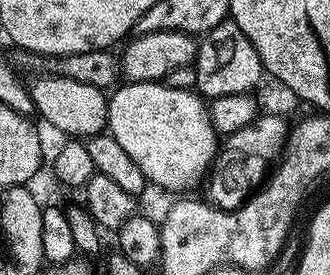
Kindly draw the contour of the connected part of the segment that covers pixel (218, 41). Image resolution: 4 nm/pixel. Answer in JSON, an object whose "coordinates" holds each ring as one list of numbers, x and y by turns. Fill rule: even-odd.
{"coordinates":[[230,20,218,22,213,29,198,39,195,51,195,85,204,99,214,100,221,96,233,96,252,91,259,77,264,77,263,61,257,56,257,48,249,44,249,36]]}

